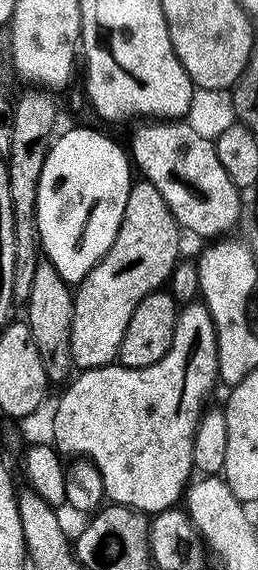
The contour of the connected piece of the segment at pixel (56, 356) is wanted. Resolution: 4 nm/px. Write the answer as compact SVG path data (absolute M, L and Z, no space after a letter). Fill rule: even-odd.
M39 260L36 264L32 292L24 304L24 310L26 310L24 321L32 332L32 340L36 340L36 352L40 352L40 364L44 364L47 383L54 384L54 382L62 381L65 383L71 377L70 370L75 369L70 351L74 290L71 283L64 281L60 272L56 272L56 268L52 268L50 262Z

